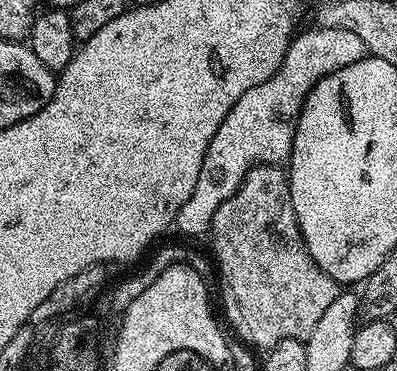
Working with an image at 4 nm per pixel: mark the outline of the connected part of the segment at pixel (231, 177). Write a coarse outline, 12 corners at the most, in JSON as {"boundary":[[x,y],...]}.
{"boundary":[[312,26],[213,133],[174,226],[206,236],[261,163],[291,158],[326,75],[365,59],[349,29]]}

